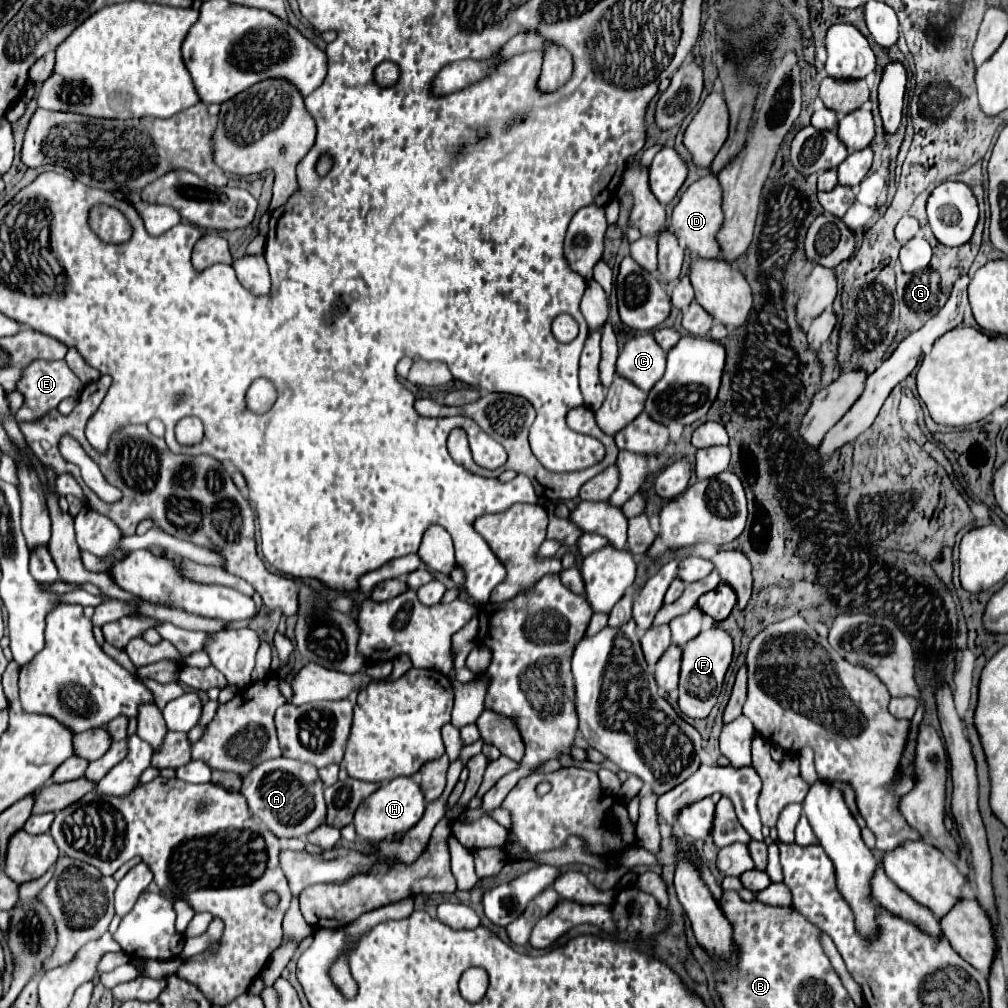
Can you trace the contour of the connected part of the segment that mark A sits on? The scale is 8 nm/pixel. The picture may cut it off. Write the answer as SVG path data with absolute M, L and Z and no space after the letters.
M285 757L267 759L265 763L253 767L253 771L241 775L241 781L241 795L245 795L251 815L259 817L279 839L305 837L325 821L327 809L323 799L323 783L317 769L309 763Z

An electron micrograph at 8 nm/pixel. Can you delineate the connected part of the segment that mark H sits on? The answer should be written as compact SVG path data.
M397 777L397 779L381 785L369 799L365 799L359 805L353 825L355 825L359 837L383 841L401 831L409 831L423 817L423 811L425 811L425 797L423 797L419 783L413 781L413 777Z

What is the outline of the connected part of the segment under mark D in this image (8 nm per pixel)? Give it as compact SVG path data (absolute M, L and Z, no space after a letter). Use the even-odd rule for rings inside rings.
M705 175L687 187L679 203L675 205L673 217L667 225L667 229L677 235L683 247L687 247L691 253L697 253L699 257L705 257L705 259L717 259L721 255L721 247L717 243L717 231L721 229L721 223L723 223L721 199L723 199L723 191L717 175Z

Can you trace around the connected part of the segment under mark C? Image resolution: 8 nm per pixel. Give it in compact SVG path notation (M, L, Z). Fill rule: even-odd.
M653 333L633 337L617 359L617 373L633 381L643 391L651 391L665 373L665 351L653 339Z

